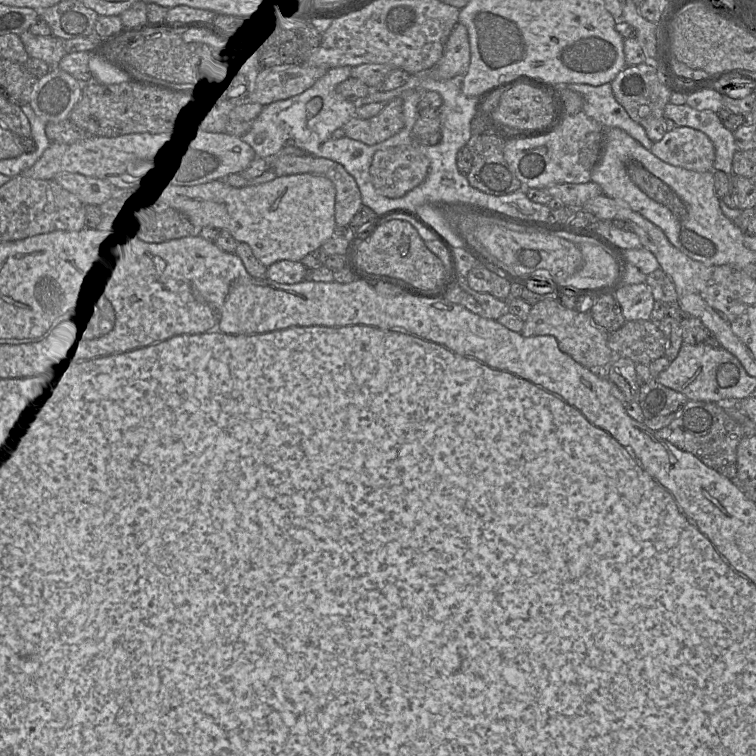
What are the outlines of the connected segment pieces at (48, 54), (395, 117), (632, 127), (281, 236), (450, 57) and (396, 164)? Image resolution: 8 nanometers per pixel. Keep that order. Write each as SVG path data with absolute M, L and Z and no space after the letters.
M25 31L20 38L29 57L41 59L51 67L57 67L59 61L66 55L63 39L53 35L37 36Z
M396 97L385 108L369 119L353 117L341 128L345 136L366 145L381 143L397 134L404 126L403 99Z
M577 83L557 86L578 93L583 99L582 110L603 128L620 128L646 149L651 150L654 143L647 136L645 129L633 121L626 110L617 102L611 83L600 86Z
M294 174L287 176L277 176L274 180L259 184L250 185L241 188L235 188L228 185L224 180L213 180L206 183L179 183L179 184L166 184L155 188L135 188L135 189L150 189L153 193L164 201L168 202L176 209L184 213L190 222L198 229L205 226L215 227L220 230L228 231L234 239L240 243L244 242L248 244L254 254L254 256L264 266L270 265L283 260L301 262L301 260L309 253L320 248L328 239L334 236L334 230L336 228L335 222L335 196L336 190L333 183L326 177L314 174Z
M457 23L451 31L446 43L441 59L430 69L423 70L428 71L428 76L432 79L443 81L449 80L455 76L464 76L468 70L470 63L470 43L467 28Z
M413 140L411 144L377 151L370 165L371 182L380 195L395 199L401 198L420 185L429 171L429 159L421 151L421 143Z

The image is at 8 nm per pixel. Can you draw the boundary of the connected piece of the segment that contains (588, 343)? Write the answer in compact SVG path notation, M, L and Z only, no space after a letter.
M545 299L532 305L520 333L525 337L541 335L555 337L562 352L589 369L603 368L614 359L614 353L608 346L609 333L597 326L589 313L566 308L558 299Z

